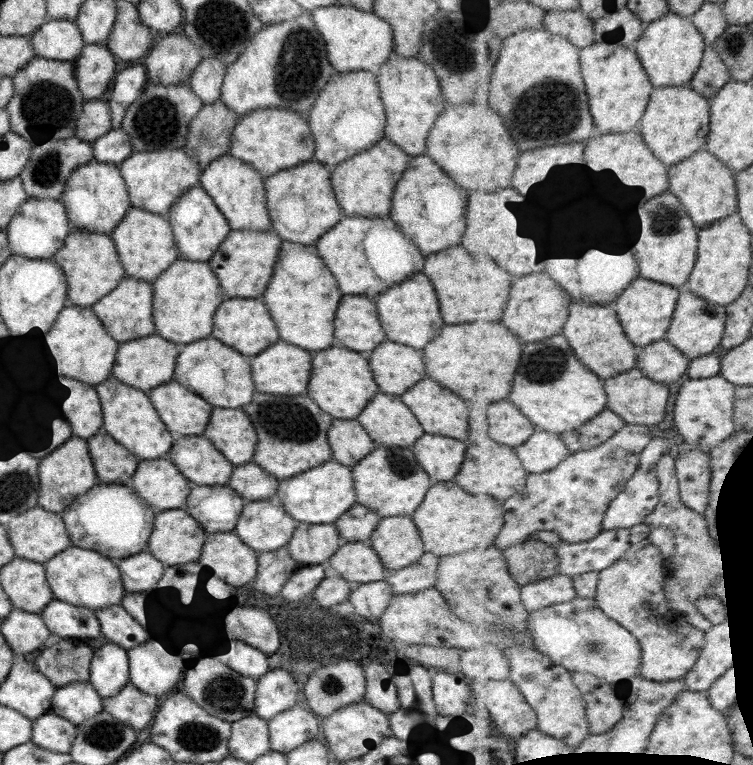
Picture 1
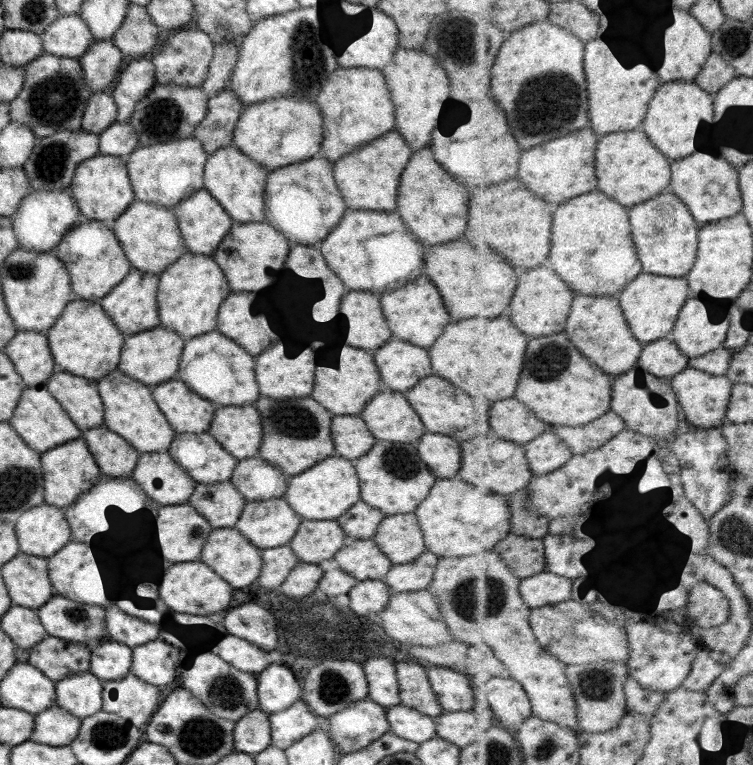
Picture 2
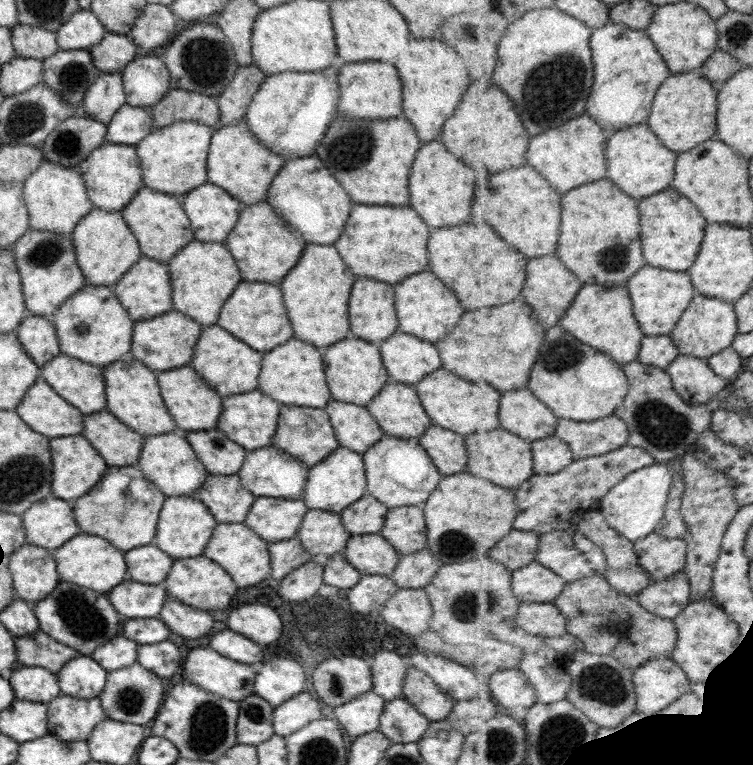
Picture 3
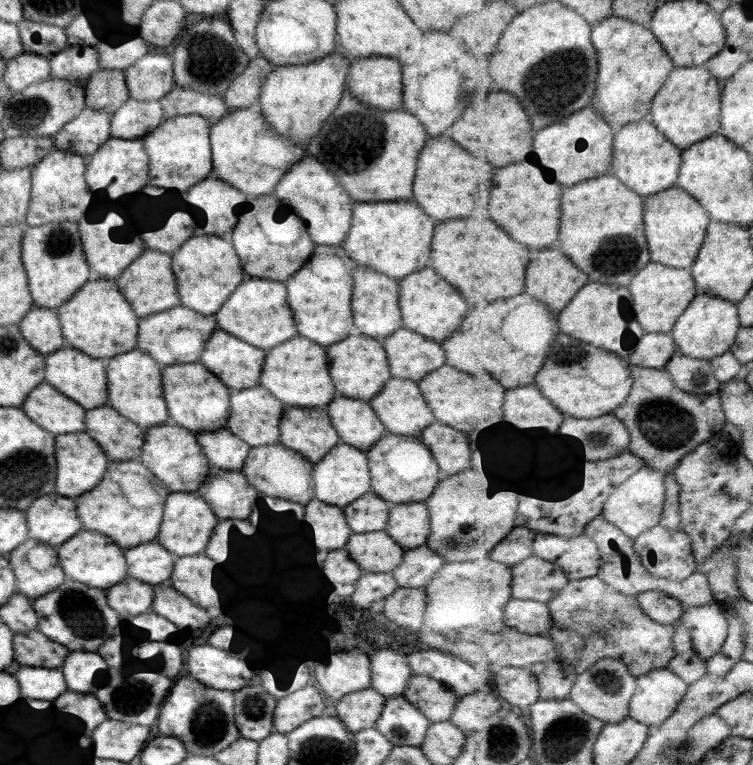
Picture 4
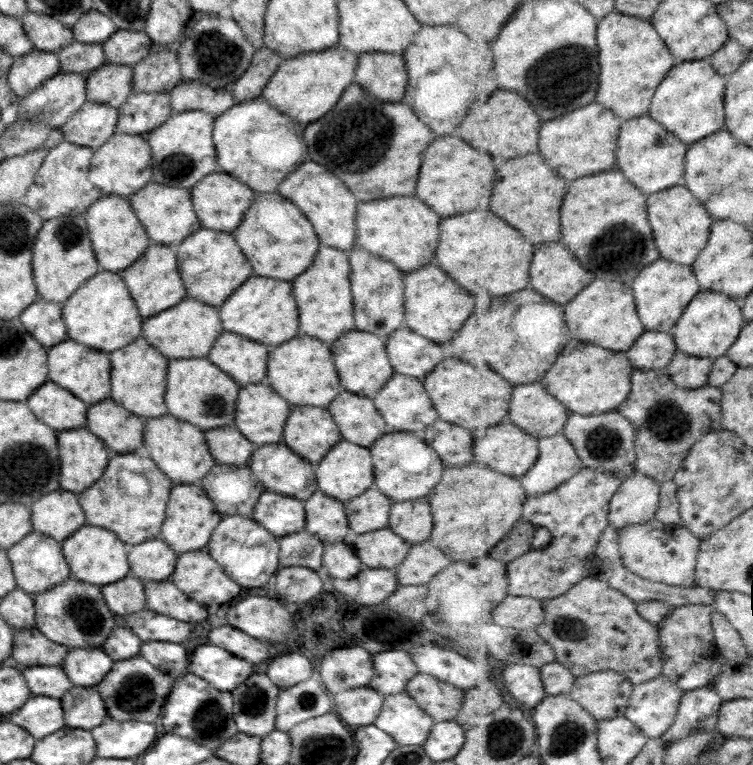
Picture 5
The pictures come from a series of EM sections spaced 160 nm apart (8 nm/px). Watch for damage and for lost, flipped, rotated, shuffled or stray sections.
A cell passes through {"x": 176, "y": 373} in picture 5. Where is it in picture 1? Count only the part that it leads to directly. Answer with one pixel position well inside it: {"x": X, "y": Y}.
{"x": 182, "y": 413}

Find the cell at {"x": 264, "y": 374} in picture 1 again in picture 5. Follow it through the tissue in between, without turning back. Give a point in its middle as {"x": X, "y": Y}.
{"x": 300, "y": 371}

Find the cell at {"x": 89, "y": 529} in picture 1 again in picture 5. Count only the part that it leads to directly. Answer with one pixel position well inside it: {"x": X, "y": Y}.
{"x": 130, "y": 501}

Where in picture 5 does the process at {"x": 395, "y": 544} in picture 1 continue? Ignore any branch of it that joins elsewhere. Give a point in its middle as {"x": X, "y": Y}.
{"x": 410, "y": 520}

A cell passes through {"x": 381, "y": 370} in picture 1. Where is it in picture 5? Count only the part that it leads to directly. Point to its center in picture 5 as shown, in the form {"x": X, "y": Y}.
{"x": 409, "y": 355}

